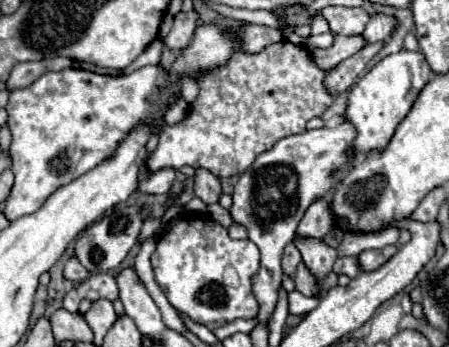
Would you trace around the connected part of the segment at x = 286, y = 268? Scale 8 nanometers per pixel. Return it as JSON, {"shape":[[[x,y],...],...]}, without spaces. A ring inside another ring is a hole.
{"shape":[[[289,243],[285,247],[285,253],[283,253],[283,273],[289,275],[289,277],[293,277],[299,263],[301,263],[301,253],[295,247],[295,243]]]}

